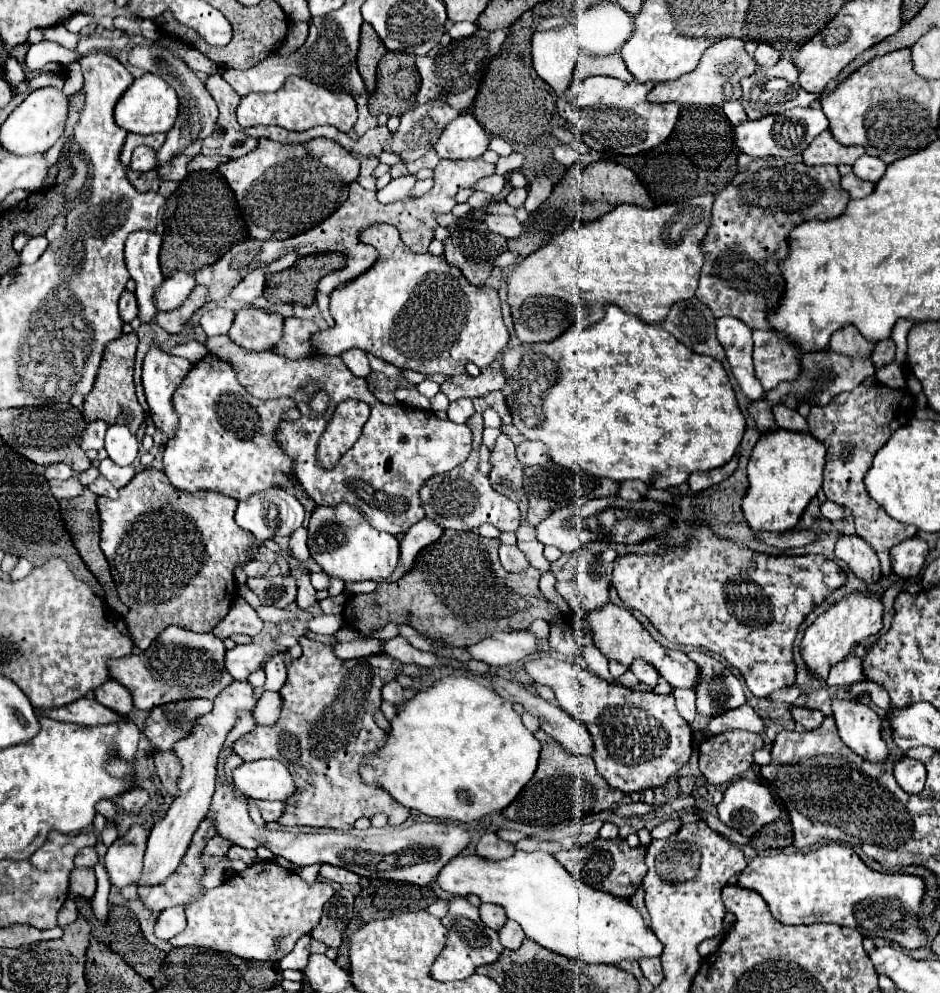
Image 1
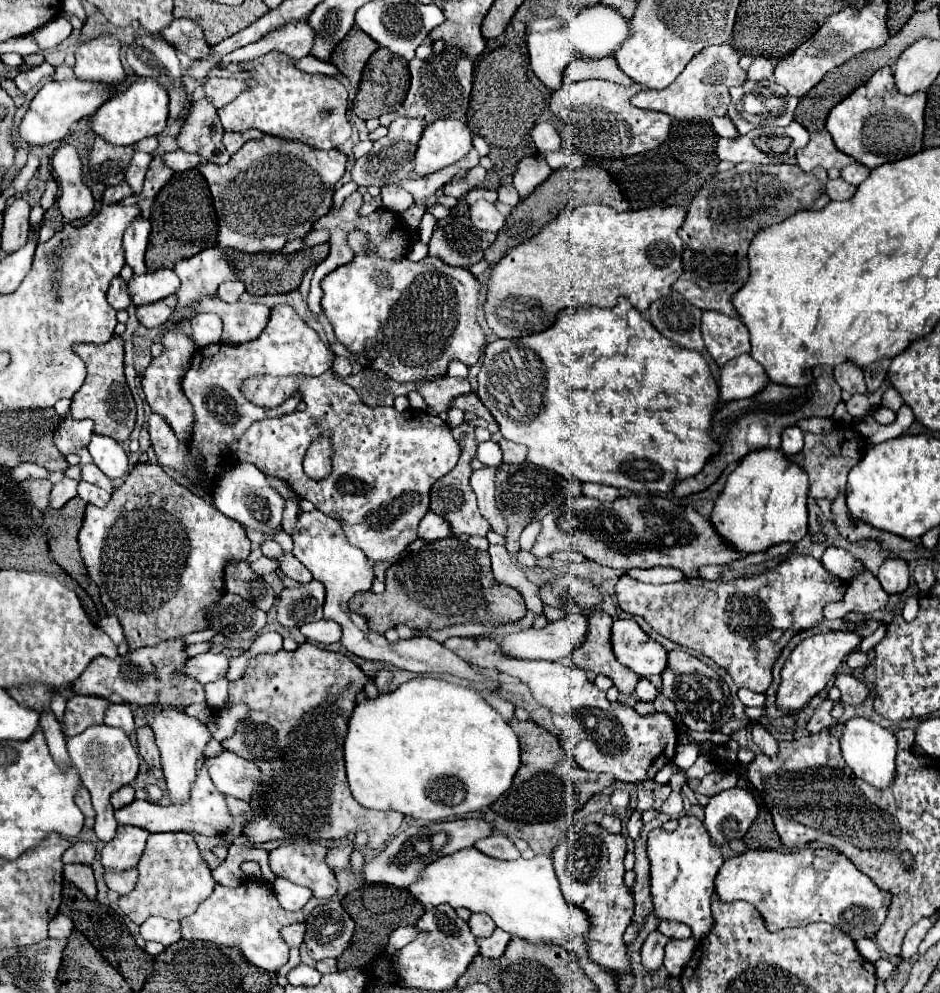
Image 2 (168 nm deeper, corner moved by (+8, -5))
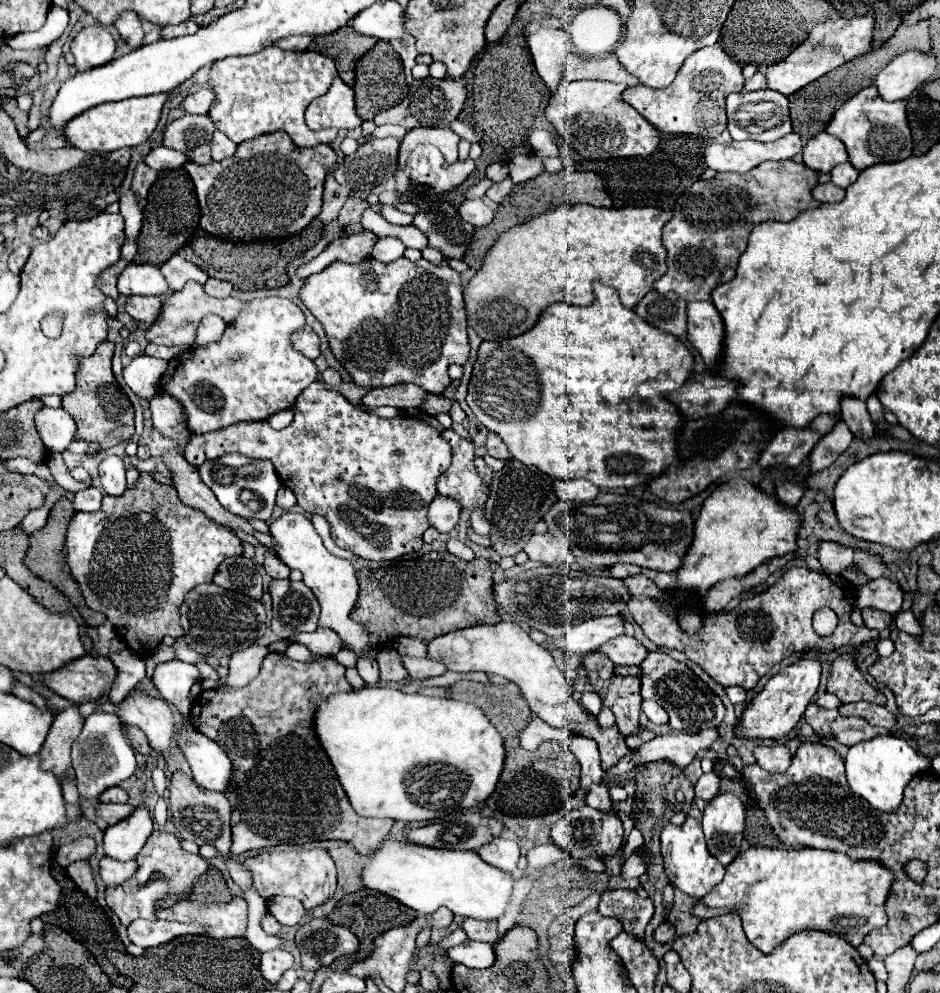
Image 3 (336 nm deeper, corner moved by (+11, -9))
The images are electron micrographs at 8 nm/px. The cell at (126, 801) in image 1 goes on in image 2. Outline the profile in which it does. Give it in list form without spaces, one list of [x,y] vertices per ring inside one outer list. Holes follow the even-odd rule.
[[[129,785],[129,787],[123,787],[123,789],[115,791],[115,795],[111,795],[111,805],[113,805],[113,809],[119,809],[119,807],[125,807],[125,805],[133,803],[133,799],[135,799],[135,791]]]

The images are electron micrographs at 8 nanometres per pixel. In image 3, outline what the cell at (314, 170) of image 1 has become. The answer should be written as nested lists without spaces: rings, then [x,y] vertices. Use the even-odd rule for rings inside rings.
[[[284,131],[264,133],[238,145],[236,153],[220,163],[186,163],[186,171],[192,177],[198,205],[200,205],[200,227],[214,237],[228,241],[258,241],[258,239],[282,239],[300,233],[320,213],[322,189],[326,173],[336,165],[336,153],[330,145],[316,145],[300,149]]]

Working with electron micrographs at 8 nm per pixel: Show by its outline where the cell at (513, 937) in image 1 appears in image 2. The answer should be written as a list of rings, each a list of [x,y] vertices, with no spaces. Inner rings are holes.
[[[495,929],[495,933],[487,939],[477,939],[477,945],[481,947],[481,955],[497,959],[505,953],[507,943],[511,941],[511,935],[507,935],[503,929]]]

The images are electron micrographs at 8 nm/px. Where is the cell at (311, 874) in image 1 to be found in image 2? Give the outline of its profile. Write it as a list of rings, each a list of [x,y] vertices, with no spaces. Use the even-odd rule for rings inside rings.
[[[279,877],[275,879],[273,889],[275,889],[275,895],[277,895],[281,907],[285,907],[287,911],[303,909],[305,903],[313,897],[311,889],[307,889],[303,885],[297,885],[297,883],[291,883],[287,879],[279,879]]]

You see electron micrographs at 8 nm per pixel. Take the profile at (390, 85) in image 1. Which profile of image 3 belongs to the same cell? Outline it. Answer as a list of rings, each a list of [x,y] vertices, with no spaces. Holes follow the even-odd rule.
[[[378,41],[376,47],[372,47],[372,51],[368,51],[358,63],[356,63],[356,83],[354,83],[354,93],[356,97],[362,97],[362,101],[358,101],[358,117],[360,119],[374,119],[376,113],[390,109],[398,103],[402,103],[402,99],[406,97],[406,79],[404,79],[404,69],[402,69],[402,61],[398,57],[398,53],[392,49],[390,43]]]

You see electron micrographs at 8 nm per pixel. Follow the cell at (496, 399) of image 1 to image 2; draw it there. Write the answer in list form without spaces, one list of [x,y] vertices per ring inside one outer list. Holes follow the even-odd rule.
[[[471,393],[471,395],[463,395],[463,397],[457,397],[455,403],[453,403],[453,407],[459,407],[459,409],[463,409],[463,411],[471,411],[471,413],[475,413],[477,417],[485,419],[487,423],[495,423],[493,415],[483,407],[481,399],[479,399],[477,395],[473,395],[473,393]]]

